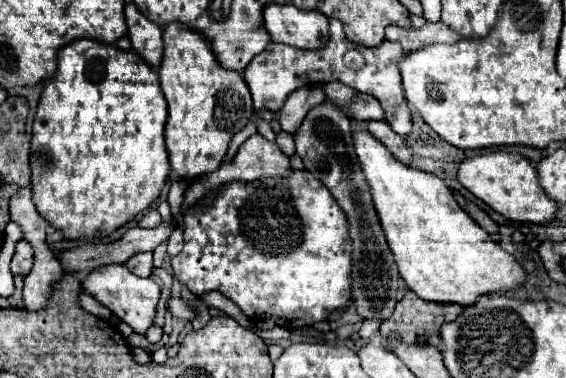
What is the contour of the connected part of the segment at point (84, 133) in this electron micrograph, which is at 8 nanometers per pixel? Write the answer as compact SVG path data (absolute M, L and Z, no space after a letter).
M79 38L63 46L57 54L57 70L55 74L45 82L39 108L35 114L33 122L33 138L31 138L31 190L33 190L33 202L39 210L39 214L51 222L57 230L63 232L65 238L77 240L81 236L93 236L95 232L115 232L129 220L133 220L139 212L143 212L159 194L161 188L165 186L167 174L171 170L169 166L169 156L165 148L165 122L167 122L167 102L159 86L159 74L153 66L149 66L137 52L133 50L117 50L109 44L97 42L97 40L87 40Z

